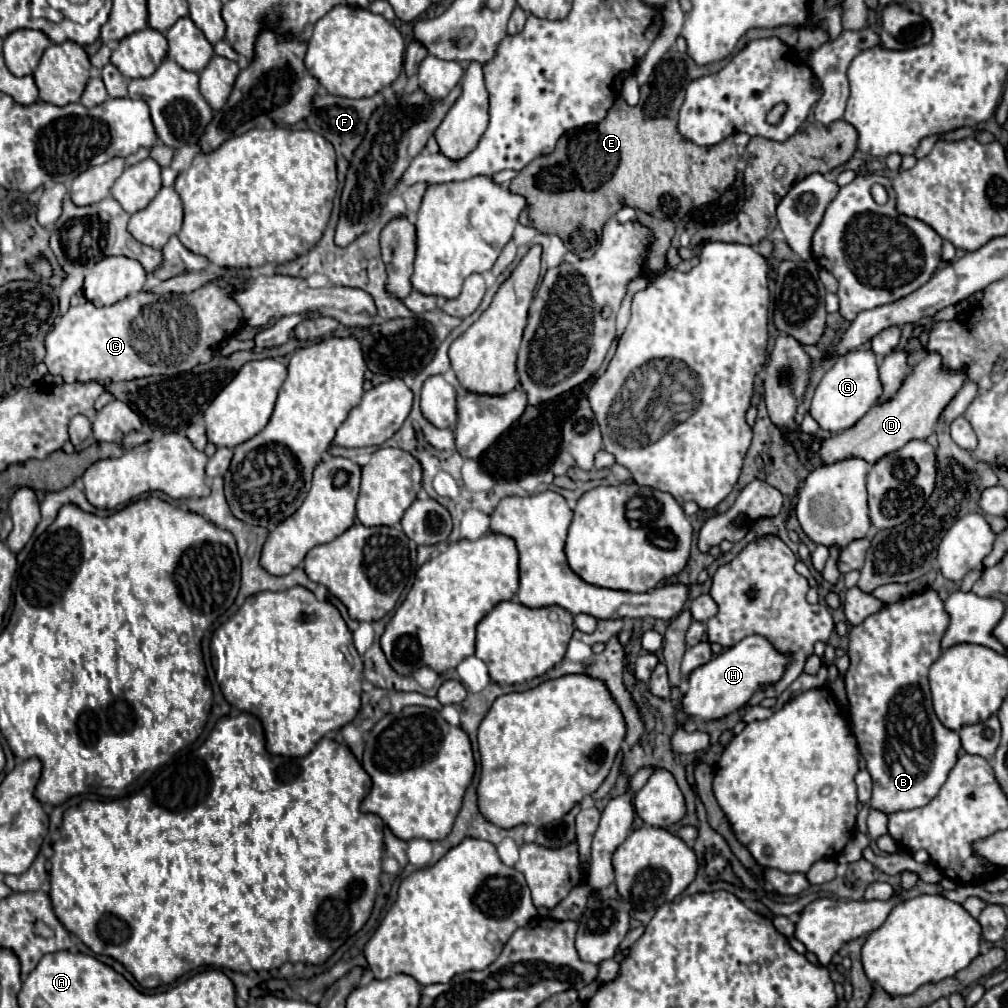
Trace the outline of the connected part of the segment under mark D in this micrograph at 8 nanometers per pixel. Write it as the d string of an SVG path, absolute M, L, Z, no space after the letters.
M923 354L915 370L905 378L897 396L885 404L871 408L853 428L835 434L835 440L825 440L819 450L819 460L823 460L823 464L831 464L833 460L843 460L845 456L861 456L869 460L869 464L873 464L881 456L905 446L913 438L925 440L929 434L933 434L939 414L959 392L963 382L963 372L943 370L941 358L937 354Z

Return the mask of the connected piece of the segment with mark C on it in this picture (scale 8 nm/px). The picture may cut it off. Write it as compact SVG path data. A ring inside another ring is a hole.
M203 284L201 288L189 294L147 294L137 292L129 294L127 298L111 304L111 306L95 306L93 302L79 304L69 308L69 312L59 320L57 326L45 338L45 364L51 374L63 376L65 382L121 382L121 380L135 380L153 374L167 374L173 376L177 372L189 372L195 364L209 362L217 350L221 340L233 336L233 332L243 324L243 312L235 300L227 294L225 288L217 284Z

